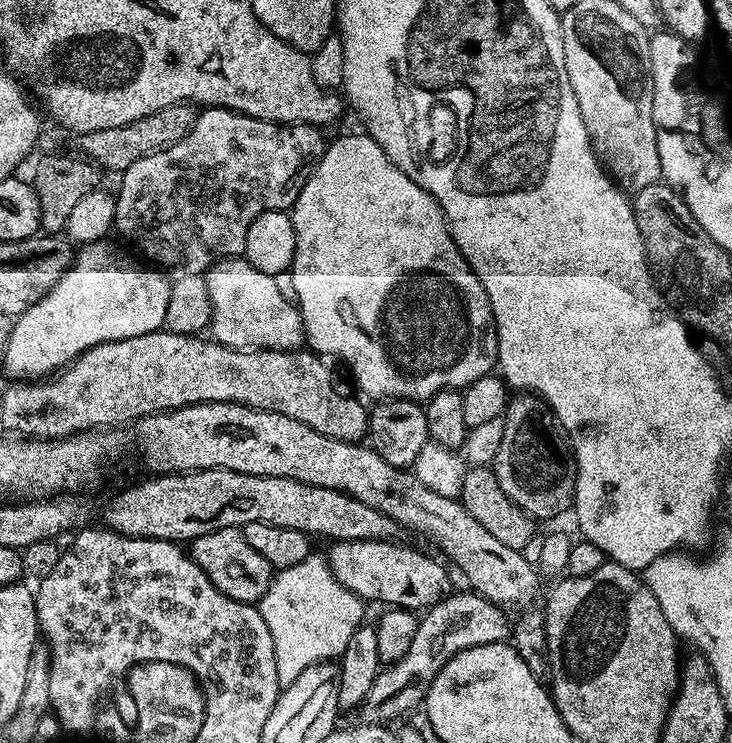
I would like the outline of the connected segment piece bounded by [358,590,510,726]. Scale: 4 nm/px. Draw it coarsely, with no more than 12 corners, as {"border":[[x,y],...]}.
{"border":[[471,590],[419,617],[406,658],[376,675],[358,709],[388,726],[423,705],[460,652],[510,636],[501,609]]}

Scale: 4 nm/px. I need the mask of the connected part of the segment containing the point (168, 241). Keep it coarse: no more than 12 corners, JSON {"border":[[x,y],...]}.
{"border":[[205,107],[119,177],[115,235],[173,277],[243,257],[324,156]]}

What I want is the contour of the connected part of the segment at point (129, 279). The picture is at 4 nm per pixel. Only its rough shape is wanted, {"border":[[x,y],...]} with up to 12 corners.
{"border":[[107,239],[15,317],[2,367],[48,378],[164,328],[169,277]]}

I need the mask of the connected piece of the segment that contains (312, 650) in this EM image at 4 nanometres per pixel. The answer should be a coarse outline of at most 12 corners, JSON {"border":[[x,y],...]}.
{"border":[[313,554],[259,602],[281,685],[335,661],[365,601]]}

